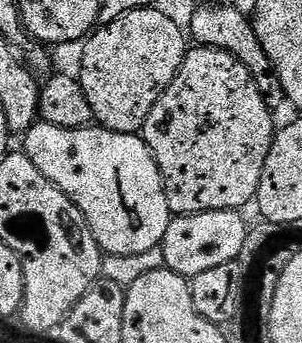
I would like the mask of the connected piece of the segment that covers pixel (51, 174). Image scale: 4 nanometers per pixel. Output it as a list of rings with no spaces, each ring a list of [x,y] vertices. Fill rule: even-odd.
[[[38,120],[25,135],[23,135],[23,153],[31,160],[31,164],[35,164],[35,168],[39,168],[39,172],[43,172],[43,176],[47,176],[47,180],[51,180],[51,184],[55,184],[55,188],[59,188],[68,196],[75,204],[75,208],[79,208],[79,212],[87,220],[87,224],[91,228],[91,232],[95,236],[98,246],[106,255],[118,254],[121,258],[133,258],[136,254],[149,254],[160,247],[163,236],[167,232],[171,221],[171,211],[167,204],[167,192],[165,191],[165,181],[161,179],[161,173],[157,167],[155,156],[151,152],[149,145],[145,143],[141,134],[120,134],[119,132],[111,132],[104,130],[102,126],[92,125],[84,126],[82,130],[72,130],[71,128],[59,128],[55,124],[47,124]]]

